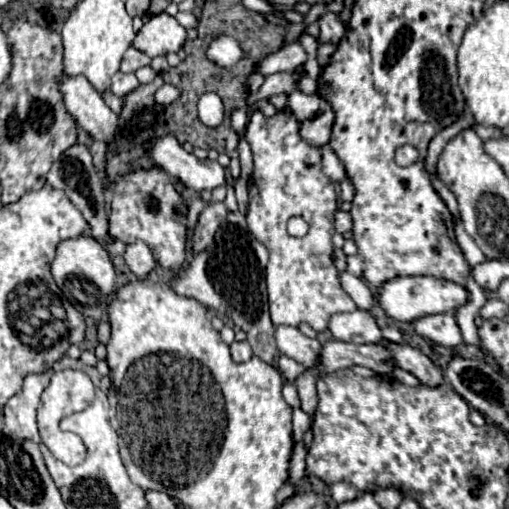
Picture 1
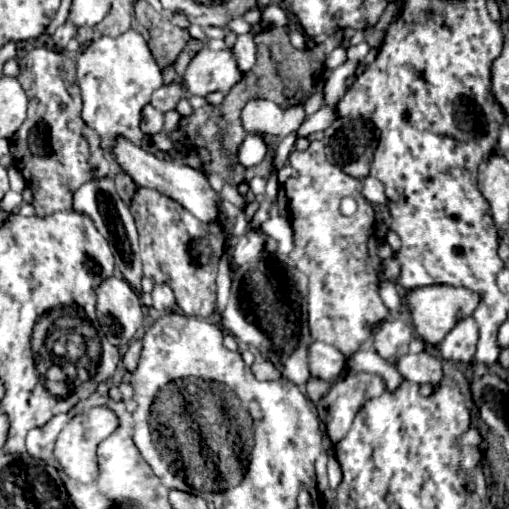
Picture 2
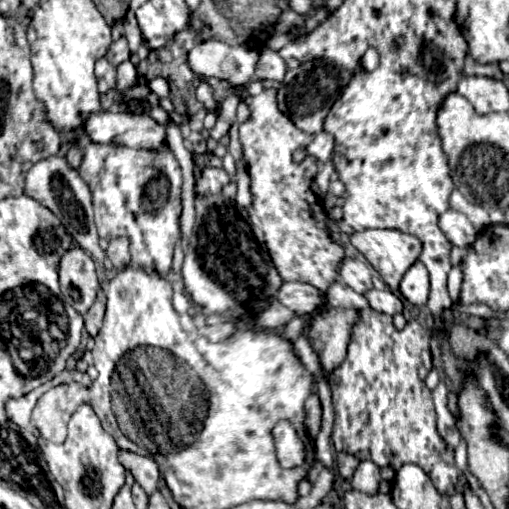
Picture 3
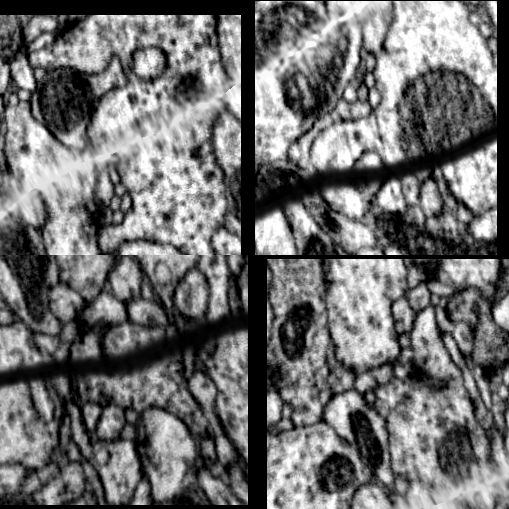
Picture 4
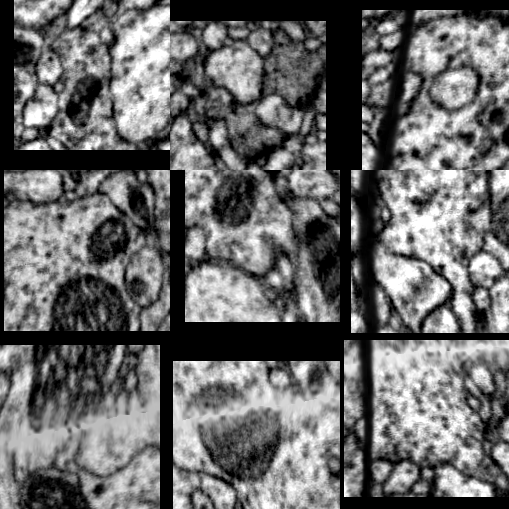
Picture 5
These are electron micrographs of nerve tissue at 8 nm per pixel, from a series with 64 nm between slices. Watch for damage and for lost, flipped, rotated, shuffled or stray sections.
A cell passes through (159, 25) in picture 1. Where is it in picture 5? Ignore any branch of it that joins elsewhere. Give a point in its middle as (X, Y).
(238, 69)

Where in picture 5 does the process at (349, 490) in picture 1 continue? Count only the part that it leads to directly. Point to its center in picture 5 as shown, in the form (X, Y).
(381, 469)

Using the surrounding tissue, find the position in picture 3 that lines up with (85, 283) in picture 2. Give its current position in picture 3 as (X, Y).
(42, 259)

